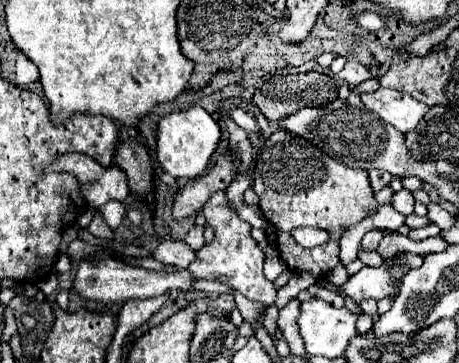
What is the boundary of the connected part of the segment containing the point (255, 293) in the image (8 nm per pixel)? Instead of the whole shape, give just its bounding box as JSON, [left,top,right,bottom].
[188,192,276,306]

